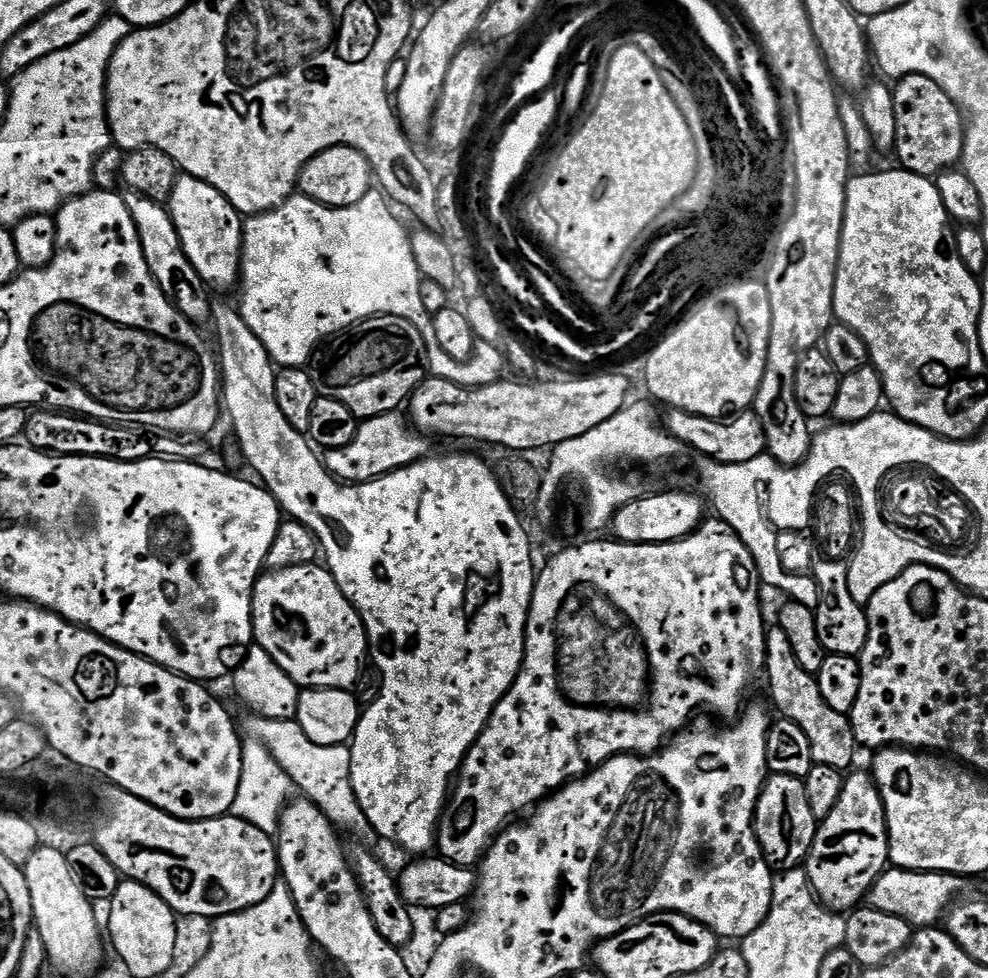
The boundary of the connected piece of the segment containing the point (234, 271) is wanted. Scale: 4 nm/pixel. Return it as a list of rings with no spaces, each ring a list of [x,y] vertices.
[[[180,174],[166,207],[172,215],[182,250],[190,258],[190,266],[198,270],[202,282],[209,289],[237,287],[240,280],[240,255],[244,252],[244,220],[240,212],[230,206],[214,186],[193,176]]]

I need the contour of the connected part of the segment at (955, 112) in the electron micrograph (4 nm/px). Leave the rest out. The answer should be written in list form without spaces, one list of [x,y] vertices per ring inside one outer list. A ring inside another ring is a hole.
[[[903,76],[892,88],[896,143],[894,153],[899,167],[919,176],[935,178],[961,163],[964,155],[966,120],[962,110],[938,86],[925,76]]]

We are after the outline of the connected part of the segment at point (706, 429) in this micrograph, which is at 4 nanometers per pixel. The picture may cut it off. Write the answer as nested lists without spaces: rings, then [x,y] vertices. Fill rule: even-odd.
[[[668,408],[662,416],[662,427],[674,438],[678,438],[689,449],[701,452],[701,457],[715,460],[718,464],[737,464],[751,462],[753,458],[765,455],[768,443],[766,430],[762,430],[762,422],[755,411],[737,412],[731,418],[711,420],[698,414],[683,412],[677,408]]]

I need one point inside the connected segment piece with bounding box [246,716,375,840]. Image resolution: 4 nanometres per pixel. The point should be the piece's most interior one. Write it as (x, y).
(322, 772)

